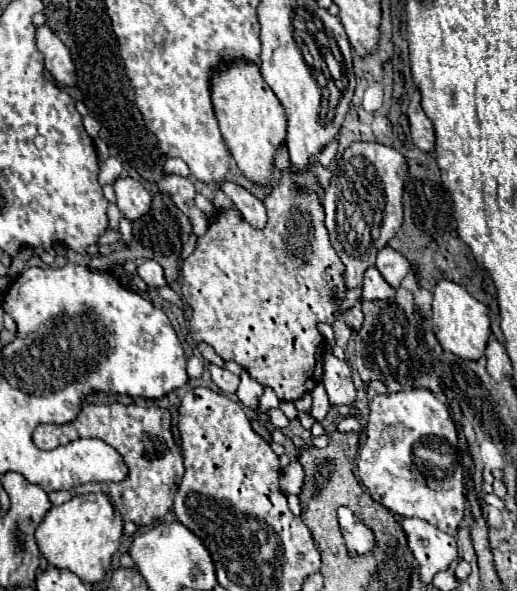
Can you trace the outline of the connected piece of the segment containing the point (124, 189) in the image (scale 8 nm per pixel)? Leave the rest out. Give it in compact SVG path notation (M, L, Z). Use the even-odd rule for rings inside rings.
M117 178L115 184L117 194L117 208L127 220L137 220L151 208L151 192L133 178Z

